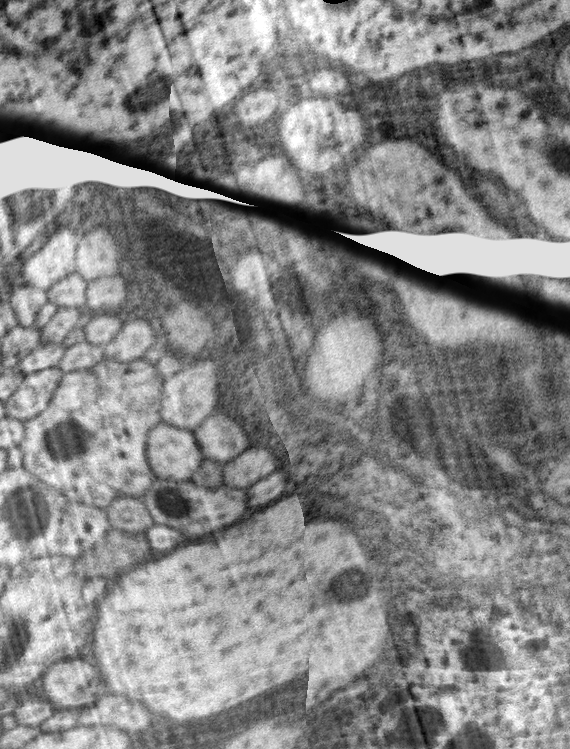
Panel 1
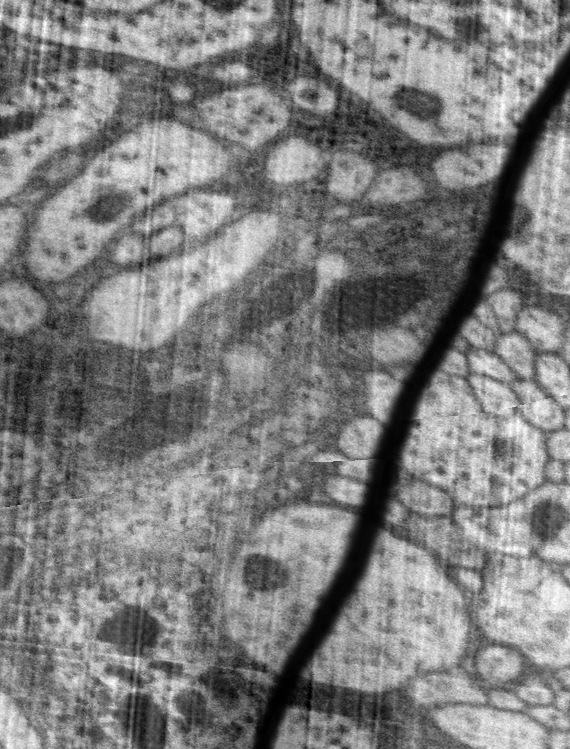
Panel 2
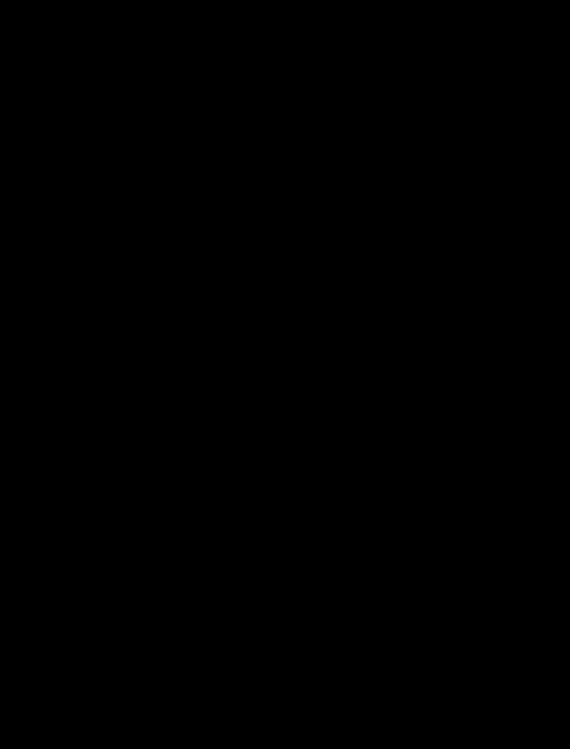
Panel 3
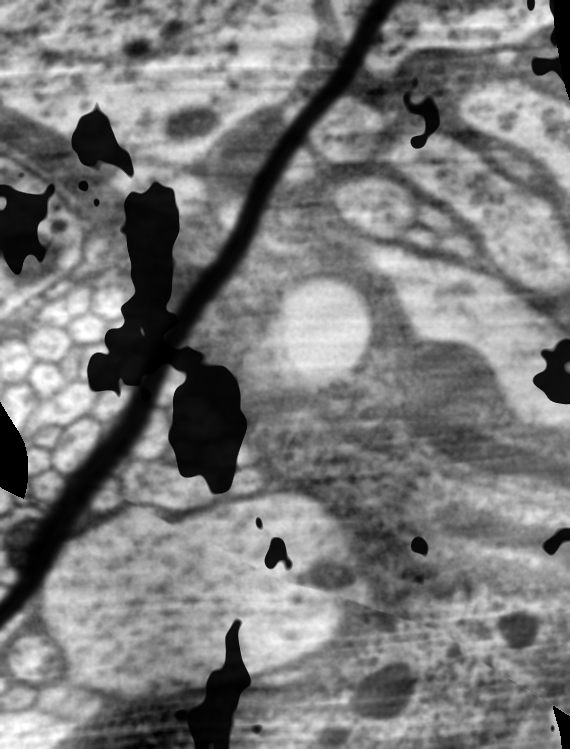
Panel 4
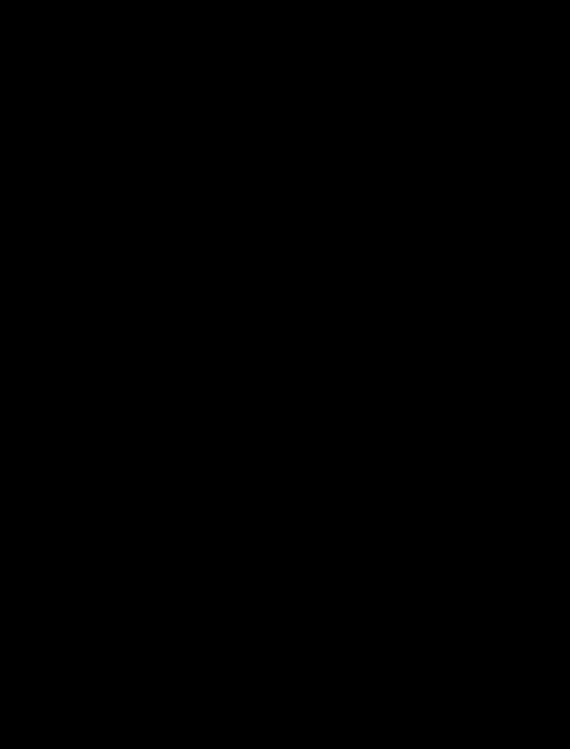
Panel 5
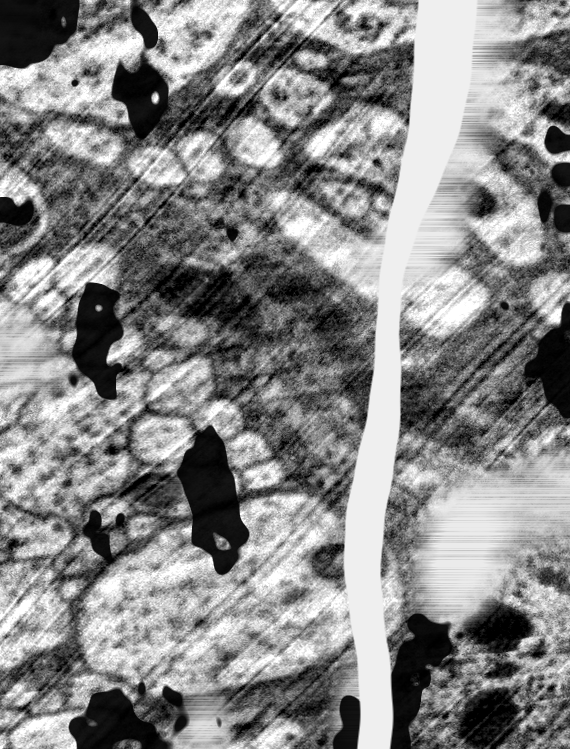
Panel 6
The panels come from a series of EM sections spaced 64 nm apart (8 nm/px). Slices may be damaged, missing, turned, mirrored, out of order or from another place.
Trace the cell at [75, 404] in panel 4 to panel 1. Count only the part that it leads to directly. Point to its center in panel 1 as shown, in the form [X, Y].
[43, 356]

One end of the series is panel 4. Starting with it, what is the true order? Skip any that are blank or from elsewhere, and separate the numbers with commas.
4, 1, 2, 6

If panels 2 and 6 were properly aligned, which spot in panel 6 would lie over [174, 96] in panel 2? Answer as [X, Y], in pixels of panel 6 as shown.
[365, 87]

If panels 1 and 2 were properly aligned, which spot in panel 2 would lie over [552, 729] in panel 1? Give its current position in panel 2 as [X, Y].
[62, 697]

